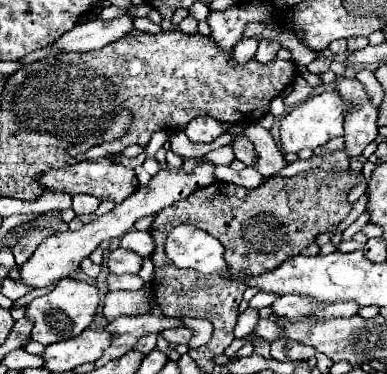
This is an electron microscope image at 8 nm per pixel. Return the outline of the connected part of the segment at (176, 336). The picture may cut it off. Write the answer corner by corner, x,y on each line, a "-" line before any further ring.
182,325
179,327
172,327
172,329
166,329
164,333
164,339
174,343
174,345
188,344
193,337
193,332
188,327

